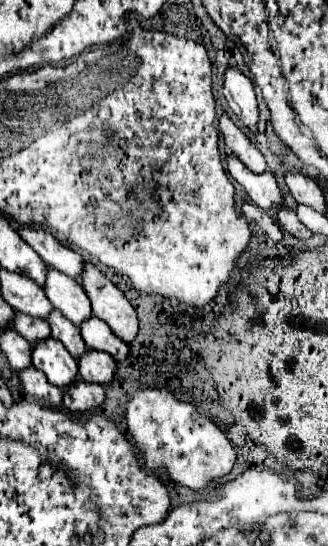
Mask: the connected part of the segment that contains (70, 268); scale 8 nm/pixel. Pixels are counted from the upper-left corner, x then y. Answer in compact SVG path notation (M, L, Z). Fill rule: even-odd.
M22 228L20 234L42 256L42 260L46 260L48 266L64 272L66 276L70 276L76 282L82 282L84 258L78 252L74 252L72 248L66 248L50 232L44 232L44 230Z

